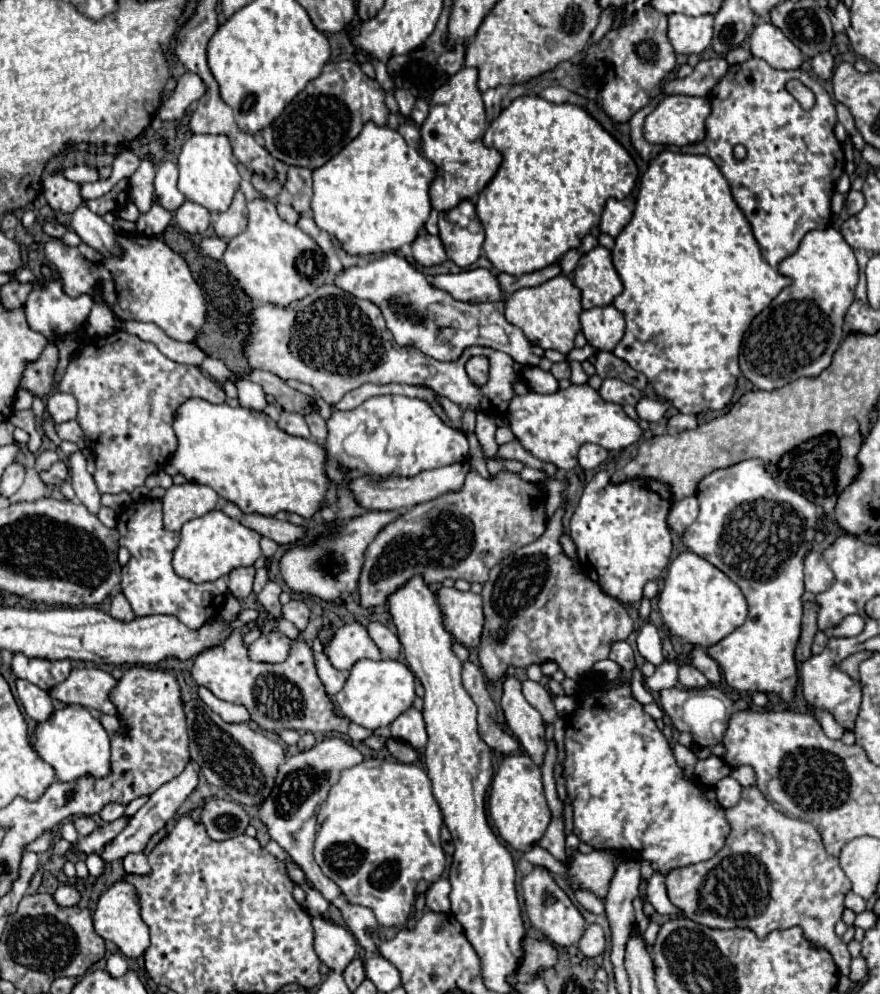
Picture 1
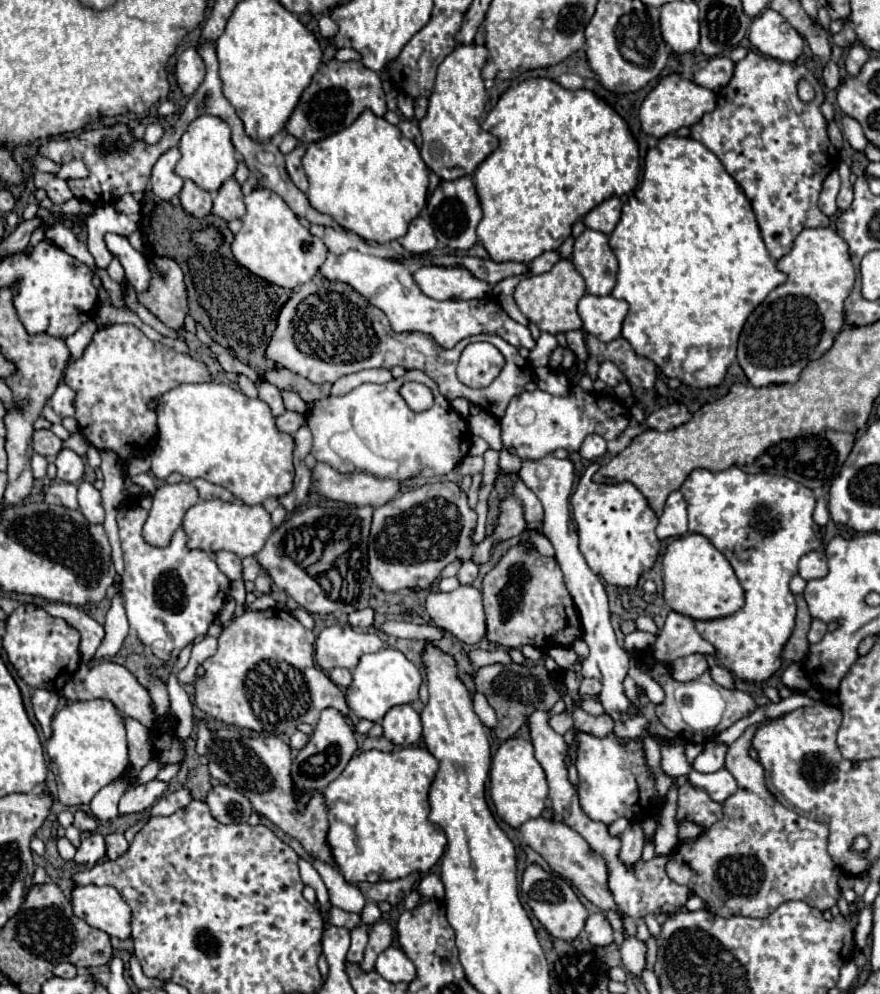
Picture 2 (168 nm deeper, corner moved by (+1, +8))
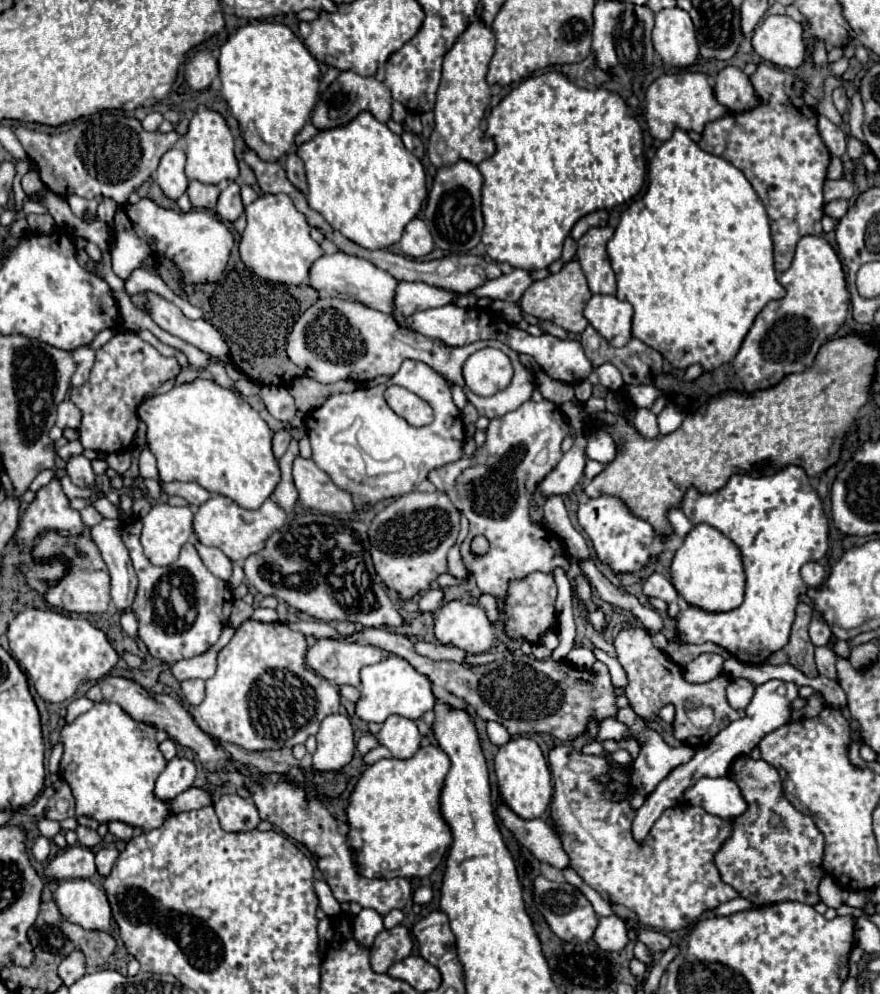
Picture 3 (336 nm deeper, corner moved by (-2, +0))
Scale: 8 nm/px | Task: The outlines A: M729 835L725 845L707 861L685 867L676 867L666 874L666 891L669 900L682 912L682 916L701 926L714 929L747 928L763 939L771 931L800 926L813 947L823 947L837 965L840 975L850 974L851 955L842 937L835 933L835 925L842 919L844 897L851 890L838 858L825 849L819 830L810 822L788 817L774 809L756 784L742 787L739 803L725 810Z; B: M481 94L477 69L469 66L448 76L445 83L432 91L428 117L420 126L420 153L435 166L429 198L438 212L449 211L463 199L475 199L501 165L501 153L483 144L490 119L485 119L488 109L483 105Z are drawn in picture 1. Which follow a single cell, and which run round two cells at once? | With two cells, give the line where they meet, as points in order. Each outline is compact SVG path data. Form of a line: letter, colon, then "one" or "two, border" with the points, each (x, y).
A: one
B: one

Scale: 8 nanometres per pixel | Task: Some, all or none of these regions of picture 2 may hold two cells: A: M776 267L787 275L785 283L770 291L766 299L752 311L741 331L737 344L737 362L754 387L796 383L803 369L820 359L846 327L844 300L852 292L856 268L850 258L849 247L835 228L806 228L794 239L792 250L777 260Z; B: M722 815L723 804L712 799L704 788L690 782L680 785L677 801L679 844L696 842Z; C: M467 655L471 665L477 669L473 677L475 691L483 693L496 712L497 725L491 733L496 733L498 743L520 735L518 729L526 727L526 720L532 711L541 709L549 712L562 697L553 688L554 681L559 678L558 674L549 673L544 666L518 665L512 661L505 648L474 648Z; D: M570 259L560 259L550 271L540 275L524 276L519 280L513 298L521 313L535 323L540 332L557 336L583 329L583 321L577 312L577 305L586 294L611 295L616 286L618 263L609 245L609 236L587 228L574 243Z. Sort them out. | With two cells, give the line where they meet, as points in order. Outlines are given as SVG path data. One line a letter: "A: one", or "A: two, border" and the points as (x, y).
A: one
B: two, border (678, 822), (684, 817), (691, 818), (706, 829)
C: two, border (512, 662), (506, 664), (500, 662), (485, 664), (476, 668)
D: two, border (570, 259), (575, 270), (583, 278), (586, 293)

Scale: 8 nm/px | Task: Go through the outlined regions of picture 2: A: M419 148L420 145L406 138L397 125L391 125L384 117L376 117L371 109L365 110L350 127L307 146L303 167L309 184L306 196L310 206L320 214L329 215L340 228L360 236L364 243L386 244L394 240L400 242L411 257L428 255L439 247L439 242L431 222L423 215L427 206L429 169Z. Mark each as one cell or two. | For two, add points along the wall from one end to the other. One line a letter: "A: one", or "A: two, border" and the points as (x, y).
A: two, border (422, 215), (418, 215), (409, 224), (407, 231), (400, 238), (400, 241)

